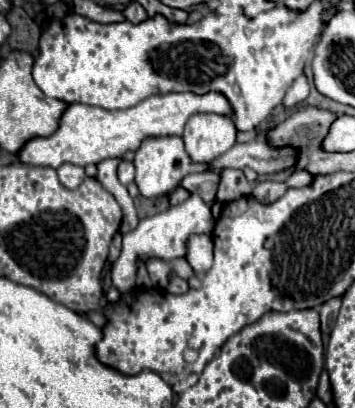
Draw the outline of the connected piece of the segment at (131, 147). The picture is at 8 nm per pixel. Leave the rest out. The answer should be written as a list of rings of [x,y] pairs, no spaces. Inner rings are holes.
[[[166,93],[152,95],[140,101],[136,107],[124,111],[108,111],[84,103],[72,103],[66,107],[58,121],[58,129],[48,137],[34,137],[18,149],[18,161],[30,167],[52,167],[58,169],[64,163],[86,167],[100,163],[108,157],[120,157],[126,151],[136,151],[146,137],[182,135],[184,123],[194,113],[220,113],[232,115],[224,95],[192,95],[192,93]]]

